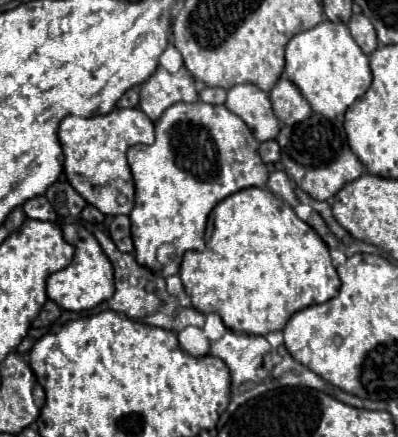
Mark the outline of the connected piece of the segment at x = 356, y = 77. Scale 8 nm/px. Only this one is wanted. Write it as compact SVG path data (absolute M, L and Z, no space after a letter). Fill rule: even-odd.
M324 20L306 32L298 32L288 42L284 72L286 78L300 88L312 110L326 118L336 118L338 114L344 114L346 108L372 84L368 56L352 40L346 24L334 24L330 20Z

